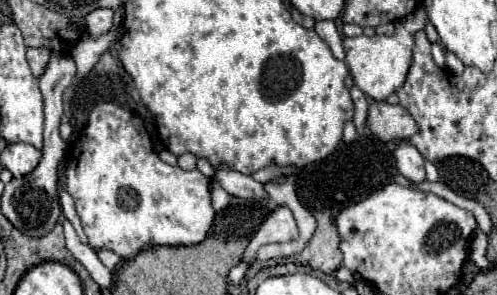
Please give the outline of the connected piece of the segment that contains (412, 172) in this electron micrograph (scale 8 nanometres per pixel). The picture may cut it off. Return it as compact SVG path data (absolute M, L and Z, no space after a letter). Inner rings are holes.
M401 139L401 143L393 151L393 157L395 157L395 163L397 163L397 171L403 177L407 177L413 183L421 183L425 179L423 157L415 149L415 145L411 145L407 139Z

